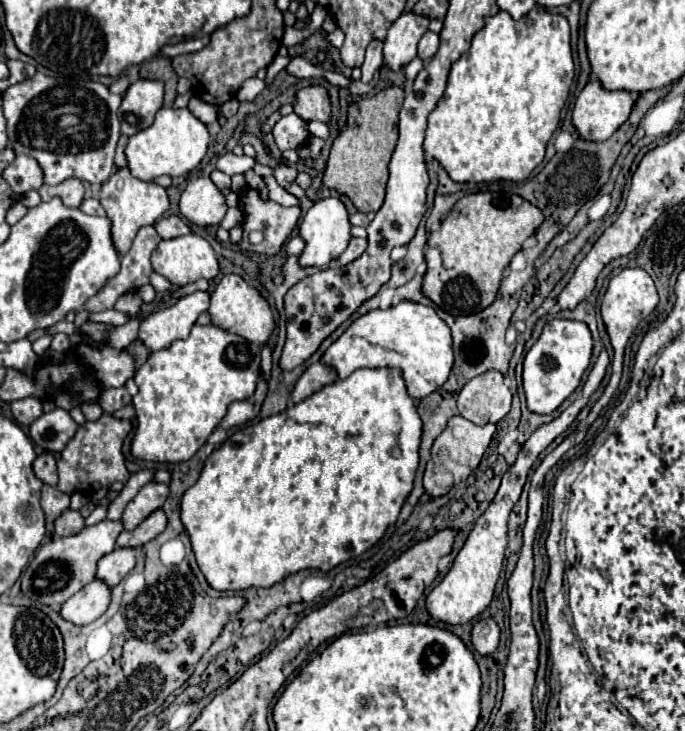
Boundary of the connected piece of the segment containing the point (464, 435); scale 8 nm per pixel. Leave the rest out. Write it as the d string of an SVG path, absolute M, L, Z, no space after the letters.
M452 416L444 428L444 432L436 438L432 446L432 456L426 464L424 472L424 488L430 496L444 496L454 484L460 484L466 480L466 474L470 474L470 468L476 468L480 464L480 458L484 456L492 436L496 432L496 424L486 424L486 426L476 426L464 416Z

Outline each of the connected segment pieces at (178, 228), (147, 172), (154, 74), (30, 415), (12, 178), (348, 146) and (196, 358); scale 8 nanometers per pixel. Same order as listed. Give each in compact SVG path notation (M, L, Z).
M166 216L166 218L158 220L154 224L154 228L164 240L172 240L172 238L178 238L178 236L184 236L190 232L190 226L180 216Z
M160 108L150 128L134 134L126 146L128 168L138 180L154 180L158 176L182 176L192 172L204 158L210 144L206 124L202 124L188 108Z
M160 56L148 58L148 60L140 66L140 78L164 82L164 106L172 106L172 104L174 104L178 76L176 76L176 72L172 70L168 58L160 58Z
M22 398L12 402L12 414L16 422L30 426L38 416L42 416L42 402L38 398Z
M18 154L14 162L2 172L2 176L8 180L12 190L22 194L28 190L38 190L44 184L44 172L40 164L28 154Z
M388 86L370 98L362 98L348 106L346 126L334 138L330 148L324 184L352 198L360 212L374 214L384 202L388 182L388 162L398 142L398 112L404 102L400 86Z
M194 324L186 340L174 342L168 350L158 350L148 356L134 376L138 394L132 398L136 408L136 434L132 440L132 456L152 462L184 462L190 460L208 436L216 430L226 414L228 404L250 398L260 378L260 346L246 338L232 334L214 324Z

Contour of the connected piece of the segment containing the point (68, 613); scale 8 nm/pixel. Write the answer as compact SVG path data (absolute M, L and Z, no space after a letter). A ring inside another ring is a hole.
M92 580L88 586L78 590L68 598L60 610L64 620L70 620L78 626L90 624L100 618L110 604L110 586L104 580Z

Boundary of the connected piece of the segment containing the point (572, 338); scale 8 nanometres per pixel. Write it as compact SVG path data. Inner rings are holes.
M552 320L544 326L542 336L524 356L524 394L528 410L536 414L552 414L580 384L584 370L592 358L592 336L584 322Z

